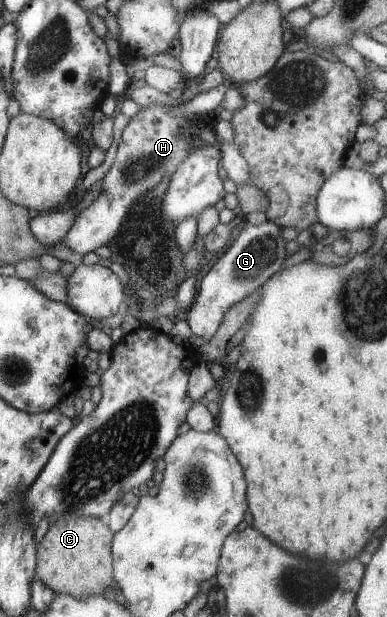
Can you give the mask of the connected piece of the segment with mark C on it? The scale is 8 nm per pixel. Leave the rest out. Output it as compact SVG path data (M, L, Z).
M73 510L59 515L49 523L42 540L36 546L34 574L55 595L85 599L91 595L109 593L112 578L110 544L112 532L99 518L78 517Z

